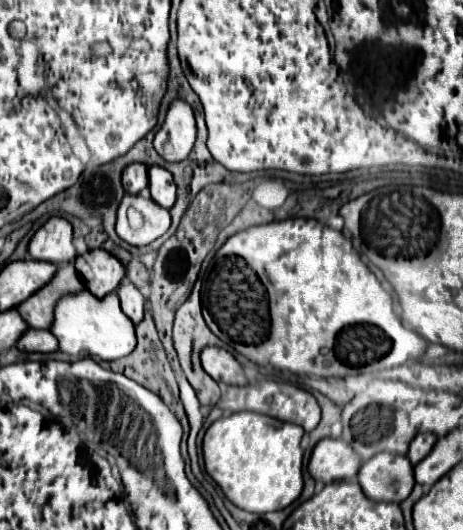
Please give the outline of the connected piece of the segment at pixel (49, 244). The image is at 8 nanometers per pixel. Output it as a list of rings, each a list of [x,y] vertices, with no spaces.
[[[49,218],[31,238],[29,252],[35,260],[53,264],[73,262],[77,258],[73,246],[73,228],[65,218]]]

